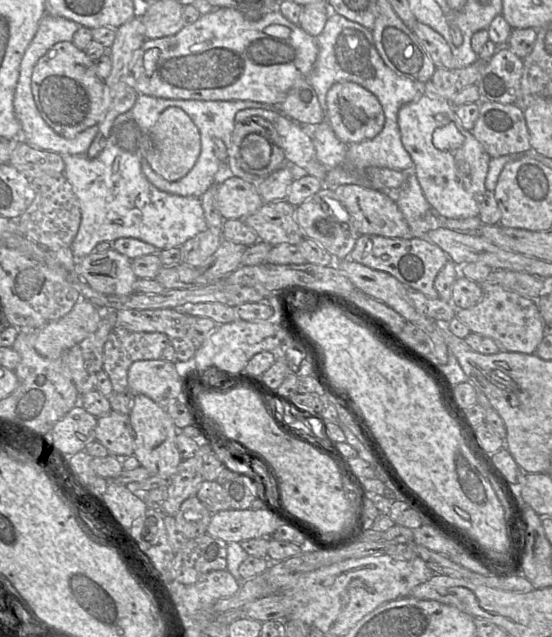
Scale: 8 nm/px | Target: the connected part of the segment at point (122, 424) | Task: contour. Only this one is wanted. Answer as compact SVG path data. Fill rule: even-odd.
M111 410L106 416L97 417L95 439L107 448L110 455L133 455L134 435L129 415Z

